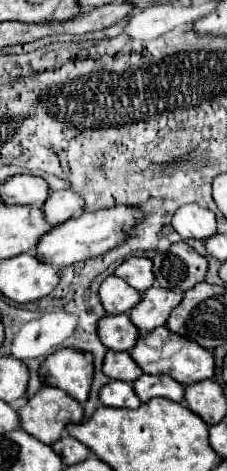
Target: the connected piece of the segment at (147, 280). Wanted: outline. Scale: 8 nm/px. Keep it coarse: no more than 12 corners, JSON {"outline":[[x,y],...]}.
{"outline":[[127,258],[115,276],[143,292],[153,284],[149,258]]}

